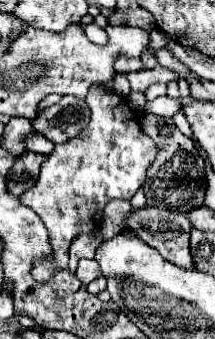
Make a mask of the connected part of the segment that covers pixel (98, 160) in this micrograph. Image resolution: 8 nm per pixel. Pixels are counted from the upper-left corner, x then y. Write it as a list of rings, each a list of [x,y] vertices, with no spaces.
[[[91,86],[87,106],[91,108],[91,120],[85,130],[63,144],[55,144],[41,166],[37,184],[19,196],[47,226],[53,248],[53,260],[35,264],[33,268],[33,278],[37,282],[47,282],[53,272],[67,268],[71,240],[81,232],[97,230],[101,212],[109,200],[131,200],[143,186],[147,168],[157,154],[155,142],[143,134],[139,116],[129,108],[123,96],[113,90],[105,92],[101,86]]]

